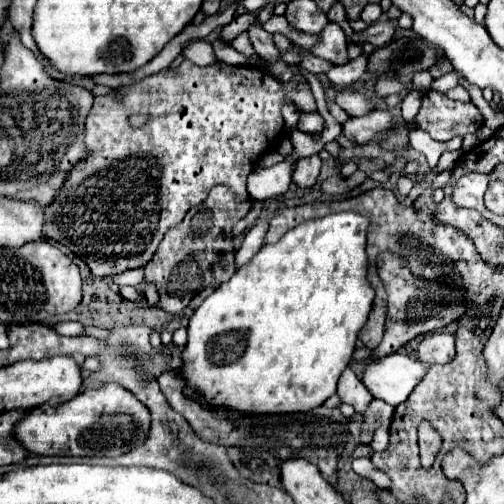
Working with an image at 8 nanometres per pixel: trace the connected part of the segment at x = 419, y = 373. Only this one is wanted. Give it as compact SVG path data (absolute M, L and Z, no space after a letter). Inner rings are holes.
M392 353L380 359L372 359L362 373L362 383L368 387L374 399L380 399L392 407L398 407L408 399L416 383L424 379L428 367L420 361Z

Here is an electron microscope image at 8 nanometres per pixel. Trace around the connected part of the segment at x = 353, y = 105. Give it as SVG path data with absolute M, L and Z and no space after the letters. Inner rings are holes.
M342 91L336 95L336 103L350 115L350 117L360 117L360 115L366 115L370 113L370 105L368 105L368 99L358 93L358 91Z

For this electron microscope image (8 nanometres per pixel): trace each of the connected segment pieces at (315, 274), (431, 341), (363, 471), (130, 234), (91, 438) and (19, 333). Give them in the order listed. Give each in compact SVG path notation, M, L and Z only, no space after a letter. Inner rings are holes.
M334 213L326 215L322 219L312 219L304 221L302 225L290 229L278 243L264 245L250 263L240 267L234 277L218 287L210 297L204 299L204 303L194 311L188 323L188 343L182 351L182 369L180 375L188 379L188 395L200 395L208 407L224 407L228 411L242 413L242 415L272 415L272 413L304 413L310 411L318 405L322 405L330 395L336 393L336 383L340 373L346 369L354 345L358 339L358 331L364 327L368 313L372 309L374 301L374 289L366 281L366 267L368 267L368 257L366 257L366 231L368 231L368 219L360 213Z
M432 333L422 339L416 349L416 359L434 363L450 363L454 357L454 335L452 333Z
M370 457L354 459L354 461L352 461L352 469L354 469L360 477L364 477L364 479L372 481L374 485L378 485L380 489L390 489L390 487L392 487L390 477L388 477L386 473L382 473L382 471L370 461Z
M184 59L176 67L162 69L158 73L150 75L150 77L144 77L138 83L132 83L132 85L124 87L124 93L122 93L120 99L116 99L112 95L96 97L94 105L92 105L92 109L90 109L90 113L86 117L84 143L88 147L88 155L80 163L76 163L76 167L72 167L72 171L68 171L68 177L62 183L62 191L56 193L56 199L46 207L46 213L44 213L44 239L54 239L54 241L66 245L74 255L78 255L82 261L86 261L86 265L90 267L92 275L96 275L96 277L114 277L114 275L124 273L128 269L144 267L152 259L152 255L156 253L156 249L158 249L162 237L166 235L166 231L170 227L178 225L192 207L198 207L200 203L204 203L204 199L208 197L208 193L210 193L210 189L214 185L220 185L220 183L230 185L234 195L238 195L242 201L246 201L246 197L248 197L248 193L246 193L246 177L252 171L254 161L258 161L264 151L276 147L272 143L276 143L276 139L280 137L280 131L284 127L282 113L280 113L284 103L296 105L302 113L316 111L316 101L310 95L310 85L306 81L296 83L296 79L292 79L288 83L282 83L276 77L272 77L270 73L266 73L262 69L252 69L248 65L234 67L234 65L226 65L226 63L214 63L214 65L208 65L208 67L198 67L188 59ZM132 113L150 115L150 121L142 129L134 129L128 123L128 115L132 115Z
M108 383L98 389L84 389L62 405L40 405L16 423L16 439L34 455L76 455L76 457L118 457L146 441L150 411L120 385Z
M14 325L8 327L8 337L10 349L6 363L72 353L82 353L90 357L98 355L104 349L104 343L94 337L62 337L44 325Z

